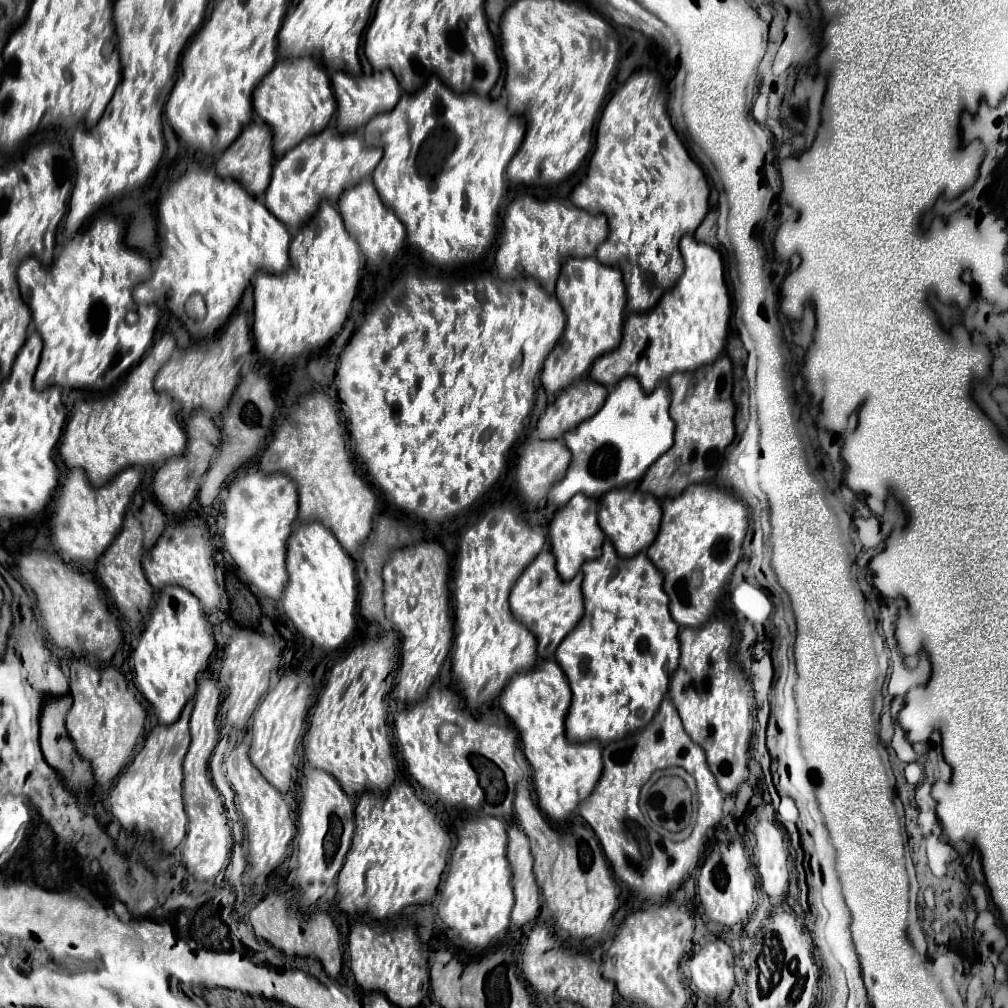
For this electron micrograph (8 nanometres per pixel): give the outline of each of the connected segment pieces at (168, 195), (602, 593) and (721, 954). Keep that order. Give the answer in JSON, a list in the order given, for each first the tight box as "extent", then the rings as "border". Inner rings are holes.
[{"extent":[147,163,291,337],"border":[[[199,163],[189,165],[187,171],[159,195],[159,199],[157,199],[157,217],[155,217],[155,219],[157,219],[159,259],[157,259],[157,269],[155,269],[155,273],[153,273],[153,277],[151,277],[147,283],[159,283],[159,287],[167,291],[167,305],[169,305],[169,309],[181,319],[181,323],[189,329],[191,335],[203,335],[203,337],[205,337],[205,335],[213,335],[213,333],[227,321],[227,317],[231,315],[231,311],[237,307],[237,303],[239,303],[239,299],[241,299],[245,287],[249,285],[249,279],[251,279],[257,271],[265,271],[265,273],[283,273],[283,271],[289,267],[289,241],[291,241],[291,237],[289,237],[287,227],[285,227],[277,217],[273,217],[273,213],[267,211],[267,207],[261,203],[261,199],[249,195],[249,193],[241,187],[241,183],[231,181],[231,179],[221,179],[221,177],[215,173],[215,169],[213,169],[211,165],[209,165],[209,167],[201,167]],[[193,293],[199,293],[199,295],[205,299],[207,313],[205,313],[205,317],[203,317],[201,321],[191,319],[191,317],[187,315],[187,311],[185,311],[185,301],[187,301]]]},{"extent":[555,539,679,743],"border":[[[605,539],[603,555],[587,561],[581,571],[585,615],[577,629],[573,629],[555,651],[557,663],[565,671],[573,693],[565,729],[571,741],[597,739],[599,743],[609,743],[643,729],[653,719],[679,663],[679,625],[669,613],[669,597],[663,591],[663,577],[643,551],[637,553],[637,557],[617,557],[611,541]]]},{"extent":[689,939,735,999],"border":[[[717,939],[705,943],[691,959],[689,973],[691,981],[699,991],[703,991],[711,999],[727,997],[735,985],[735,957],[733,949]]]}]

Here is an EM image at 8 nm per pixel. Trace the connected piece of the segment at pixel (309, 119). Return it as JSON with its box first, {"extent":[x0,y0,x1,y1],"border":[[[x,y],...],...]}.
{"extent":[253,57,335,157],"border":[[[313,57],[279,61],[253,91],[253,107],[257,115],[273,129],[273,151],[277,157],[281,157],[313,131],[319,133],[325,129],[333,119],[335,97],[325,65]]]}

